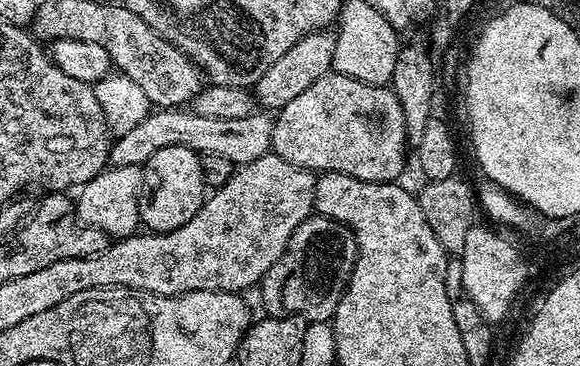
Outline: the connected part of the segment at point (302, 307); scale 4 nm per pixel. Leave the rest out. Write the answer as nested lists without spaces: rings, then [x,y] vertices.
[[[310,215],[303,223],[299,223],[299,227],[295,227],[295,231],[291,235],[291,239],[287,243],[287,247],[283,251],[283,255],[279,255],[279,259],[268,269],[264,277],[259,282],[259,290],[261,289],[261,301],[265,304],[264,312],[271,317],[292,317],[296,315],[298,318],[304,319],[306,322],[311,321],[329,321],[332,318],[335,307],[339,303],[339,299],[345,293],[345,286],[349,283],[349,276],[353,274],[353,264],[357,261],[357,239],[351,235],[348,225],[342,225],[340,221],[333,221],[330,217],[322,217],[320,215]]]

